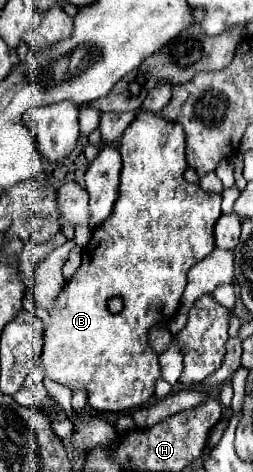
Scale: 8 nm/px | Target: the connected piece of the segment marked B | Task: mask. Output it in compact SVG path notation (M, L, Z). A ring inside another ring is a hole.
M140 110L122 134L118 150L122 154L122 174L114 212L104 224L94 228L92 240L82 250L78 272L56 294L54 308L44 326L42 348L46 376L70 390L84 390L90 408L96 412L130 412L144 406L154 396L154 386L162 372L158 354L148 344L148 334L156 326L170 326L186 288L186 272L214 250L214 226L222 216L220 194L208 194L198 184L188 184L184 180L188 164L182 126ZM114 296L124 300L120 314L110 314L106 308L106 302Z

